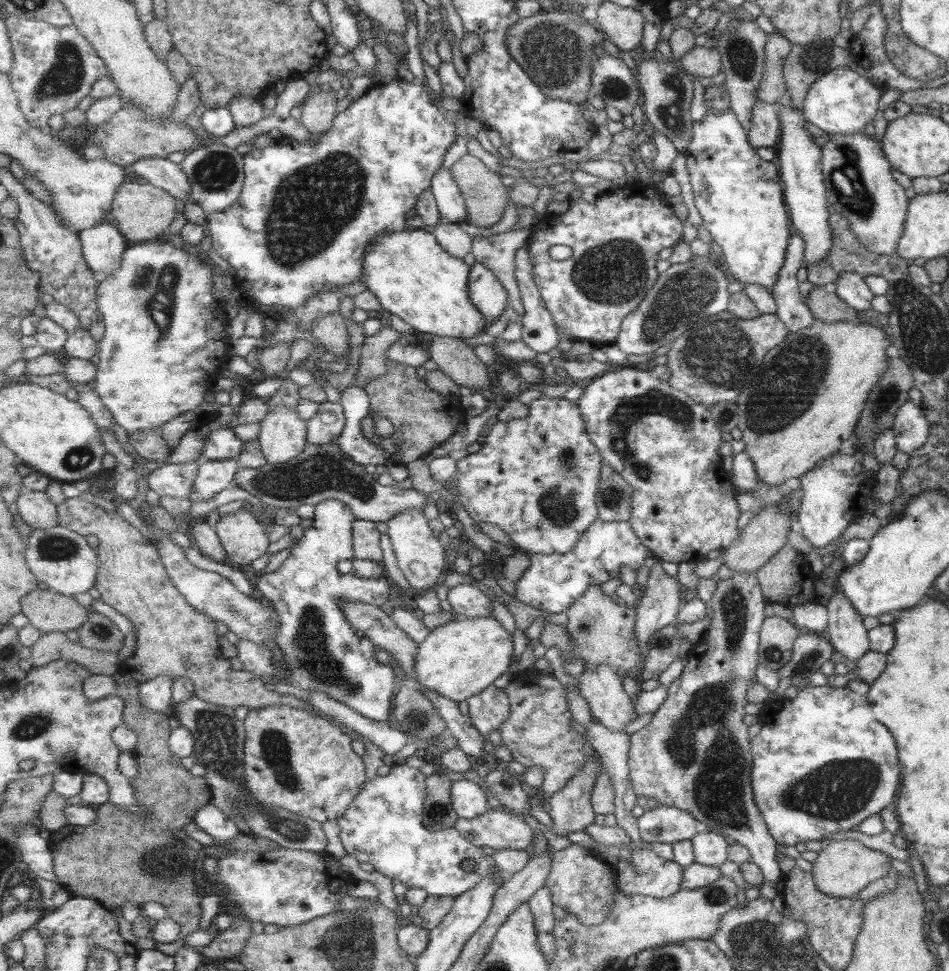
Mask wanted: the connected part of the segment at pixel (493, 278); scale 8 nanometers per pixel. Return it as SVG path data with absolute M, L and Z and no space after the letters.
M482 262L470 268L470 297L488 322L502 318L510 299L498 276Z

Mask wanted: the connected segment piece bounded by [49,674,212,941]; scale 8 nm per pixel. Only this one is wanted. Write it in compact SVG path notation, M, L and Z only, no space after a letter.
M115 674L115 680L119 682L118 695L126 702L124 725L137 735L137 743L132 753L139 768L138 775L131 780L132 787L140 804L143 804L148 812L152 812L154 819L148 823L143 817L109 801L95 807L98 811L98 822L91 826L77 826L67 821L67 826L50 830L49 841L54 856L55 873L61 886L68 889L72 895L99 901L111 913L125 906L125 901L133 901L139 906L147 902L160 903L167 915L181 926L180 939L184 941L191 932L200 929L201 896L196 871L200 868L202 855L175 838L175 830L181 830L196 820L198 810L212 802L212 792L206 778L187 770L182 763L183 758L170 749L173 730L169 726L169 718L172 712L155 712L143 706L139 692L141 683L131 678L131 675Z

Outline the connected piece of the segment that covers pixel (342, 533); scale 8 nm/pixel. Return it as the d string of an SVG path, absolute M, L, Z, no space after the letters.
M323 500L315 506L313 519L305 526L303 539L291 546L287 560L275 571L259 576L256 588L271 602L282 622L274 642L279 646L289 675L286 684L306 691L323 691L336 701L354 708L367 718L385 722L394 710L395 672L375 658L379 649L365 635L355 630L342 606L345 603L367 603L383 606L391 598L387 576L361 578L337 570L339 560L352 561L353 528L358 518L342 500Z

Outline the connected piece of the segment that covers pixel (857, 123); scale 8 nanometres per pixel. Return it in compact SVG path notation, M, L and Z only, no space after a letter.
M850 66L832 68L822 74L807 89L802 102L804 120L829 135L853 134L863 130L867 122L877 114L877 101L883 89L875 87L867 78L860 76Z

